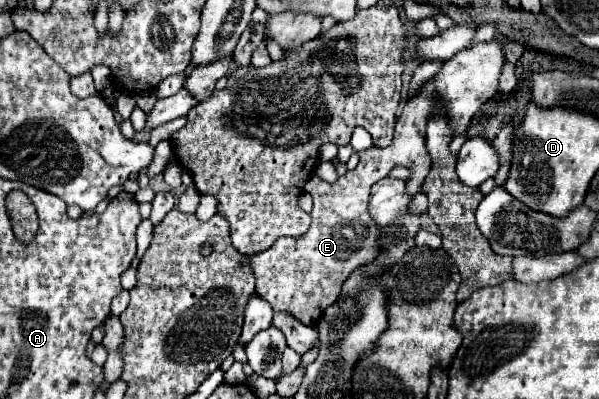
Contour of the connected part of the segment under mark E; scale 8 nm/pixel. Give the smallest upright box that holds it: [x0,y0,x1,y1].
[248,40,506,326]

